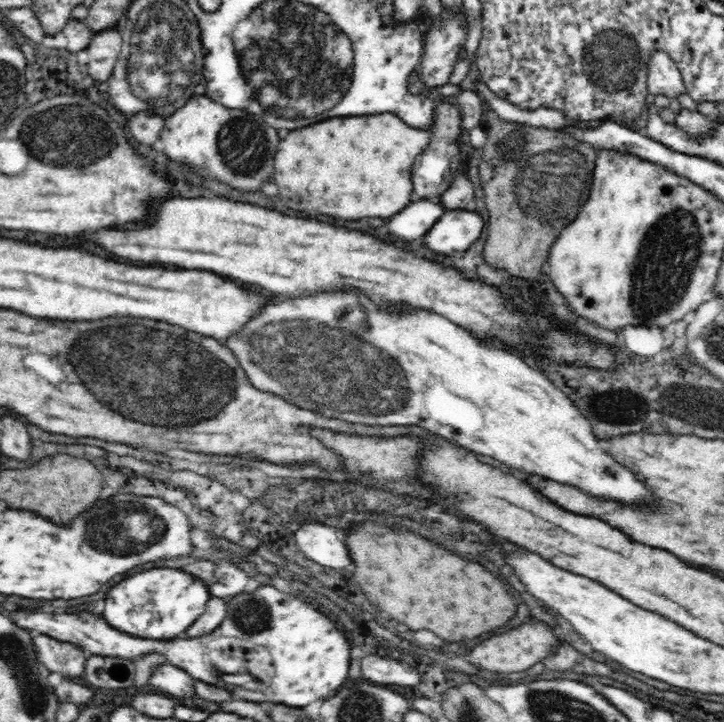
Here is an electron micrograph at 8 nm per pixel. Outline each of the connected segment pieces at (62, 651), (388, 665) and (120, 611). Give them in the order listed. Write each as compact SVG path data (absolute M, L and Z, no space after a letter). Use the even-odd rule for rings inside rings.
M33 634L35 660L43 664L51 673L62 674L70 679L70 676L80 676L84 672L88 652L82 652L74 644L54 640L50 636L36 636Z
M362 656L360 658L362 676L370 682L378 684L398 684L398 686L416 686L420 682L420 674L404 664L398 664L390 658L380 656Z
M156 568L140 572L128 580L116 584L104 600L104 620L126 634L138 638L172 640L180 632L186 632L194 620L204 612L210 594L202 580L192 578L186 572L174 568Z

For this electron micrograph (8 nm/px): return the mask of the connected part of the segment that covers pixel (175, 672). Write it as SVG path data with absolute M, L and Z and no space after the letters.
M164 664L152 674L152 686L176 698L192 698L194 696L194 680L190 674L182 672L172 664Z

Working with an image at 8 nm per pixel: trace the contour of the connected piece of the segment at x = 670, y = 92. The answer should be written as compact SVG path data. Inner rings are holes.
M664 52L652 53L648 60L648 92L649 94L663 94L670 98L678 98L686 92L682 73L676 63Z

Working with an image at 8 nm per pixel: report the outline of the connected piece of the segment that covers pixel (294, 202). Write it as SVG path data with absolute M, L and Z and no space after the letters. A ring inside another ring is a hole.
M386 112L376 116L330 118L290 132L278 146L274 156L274 180L280 186L280 200L298 212L316 212L342 220L358 218L390 218L406 208L412 200L412 164L428 147L432 133L406 126L398 116Z

